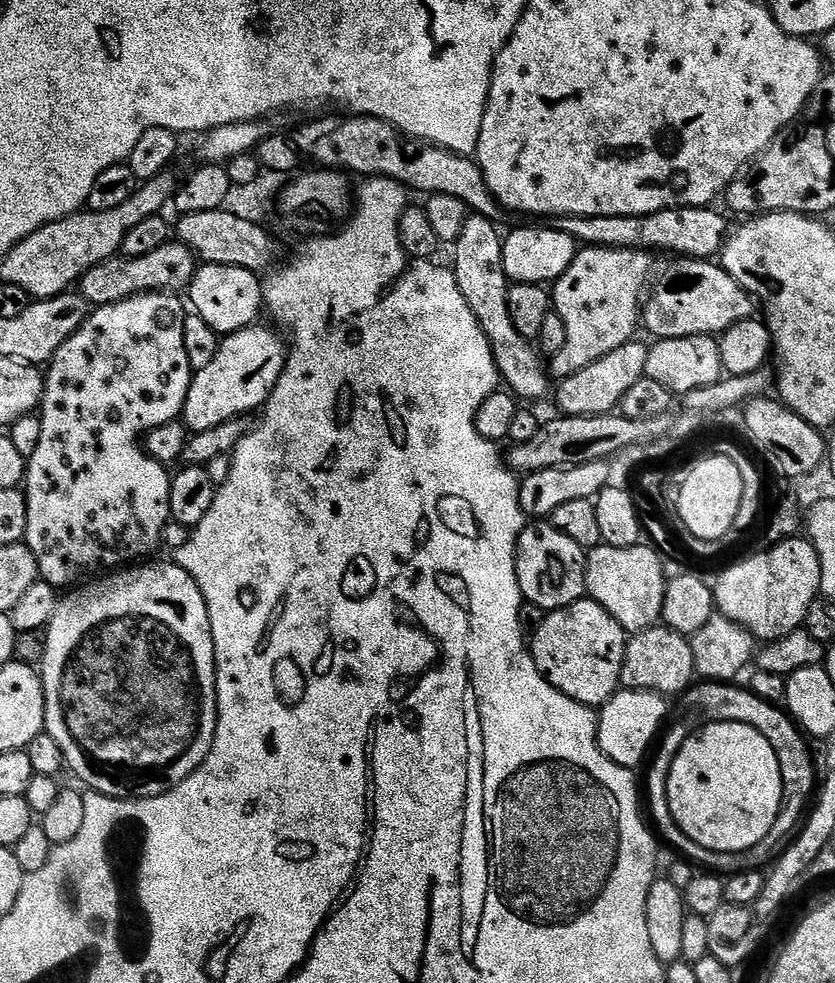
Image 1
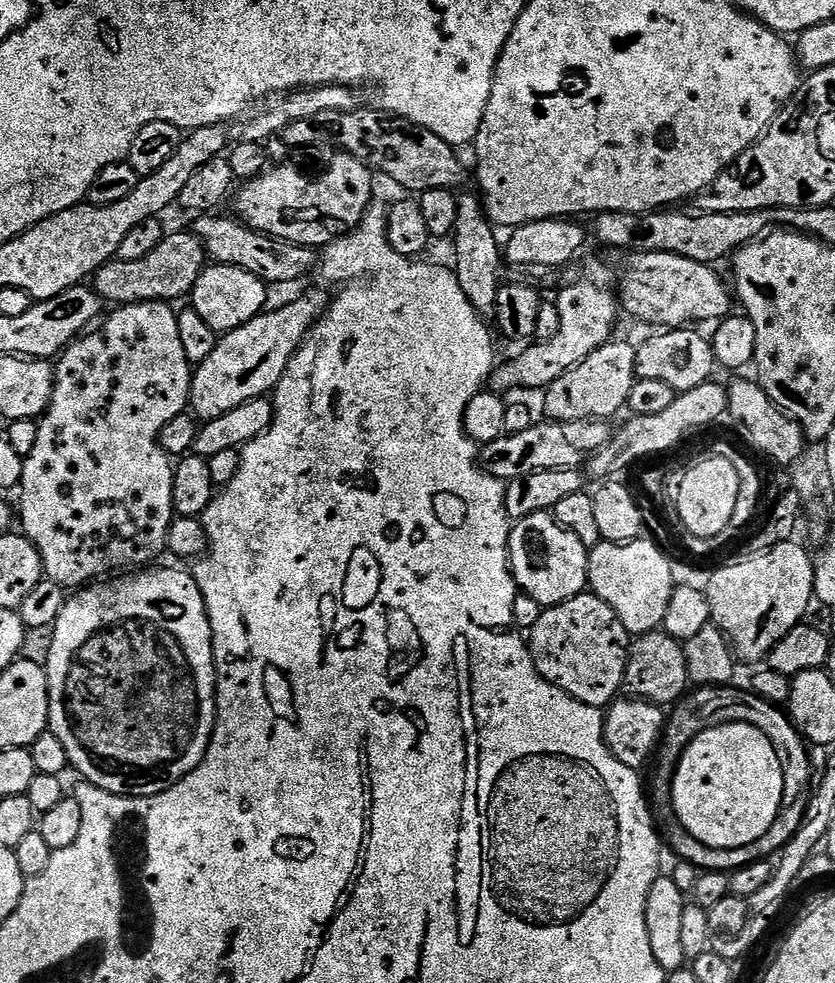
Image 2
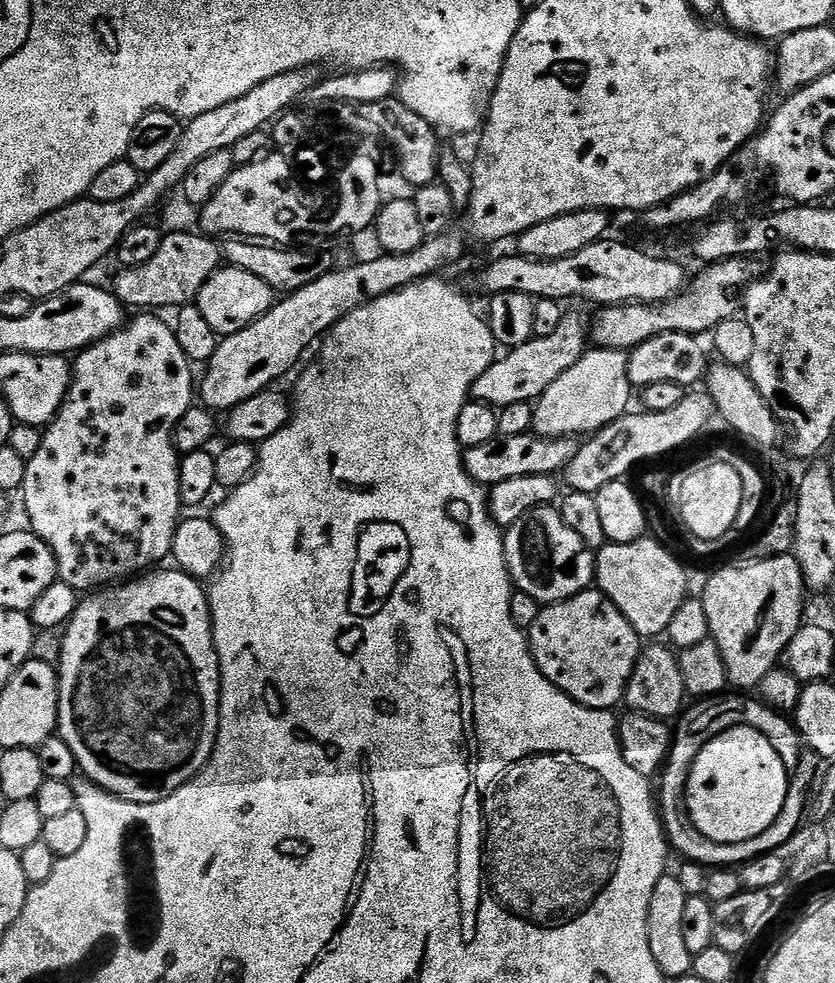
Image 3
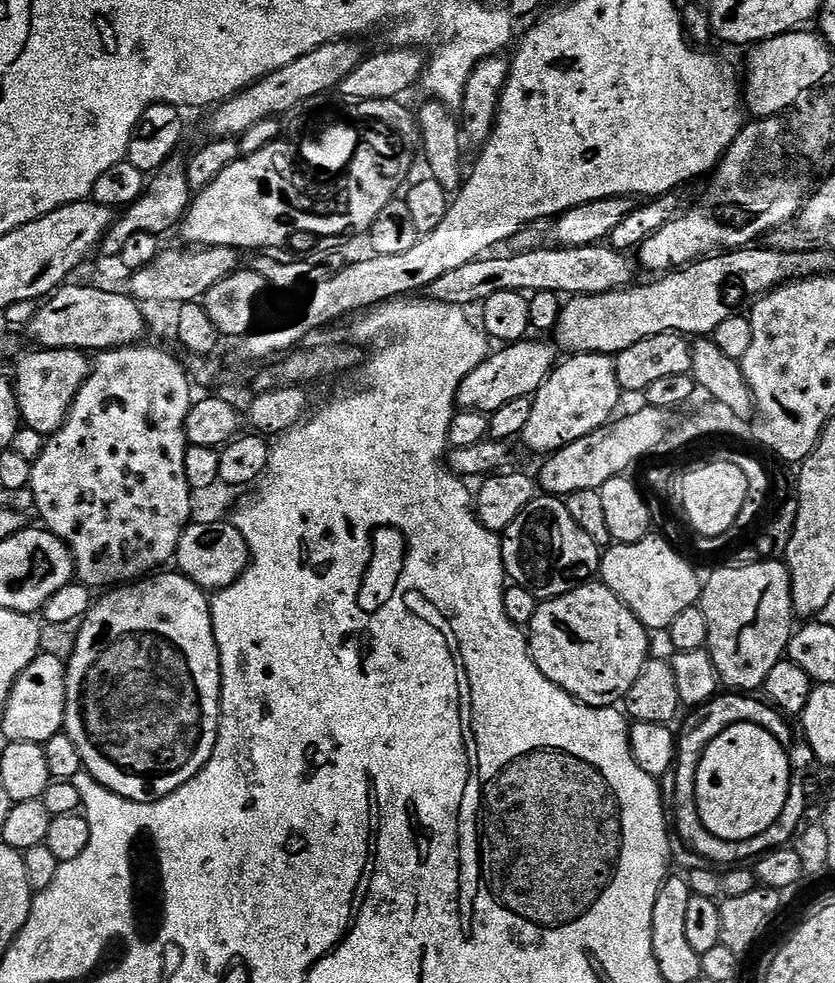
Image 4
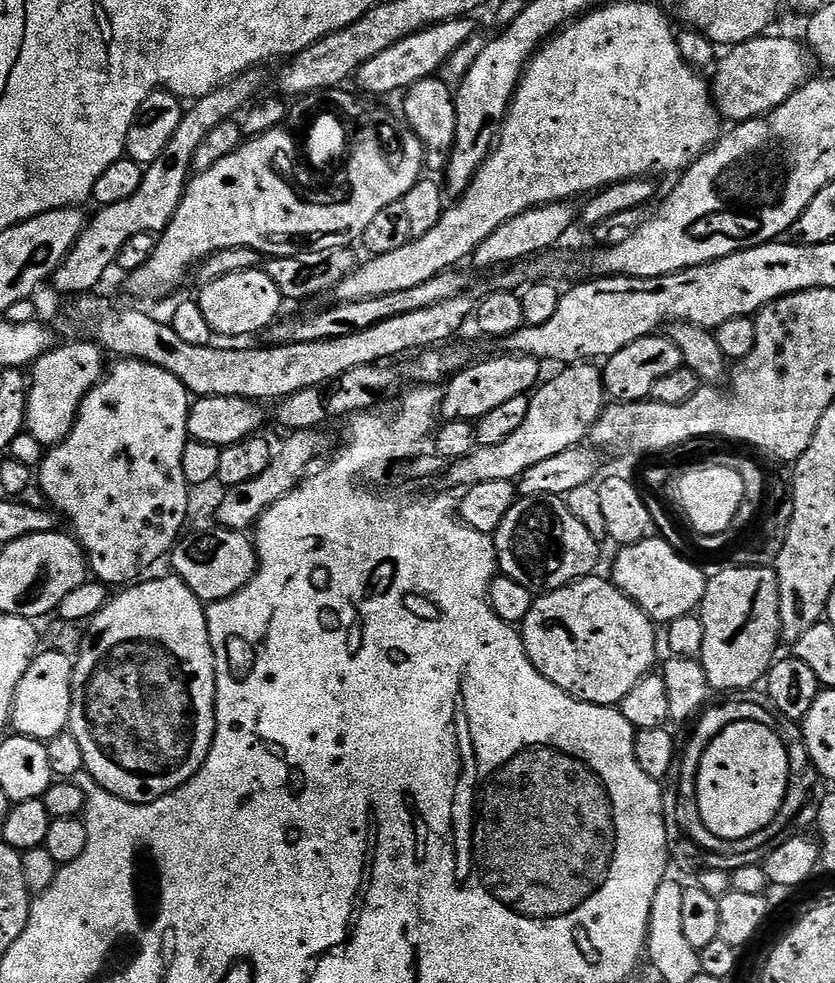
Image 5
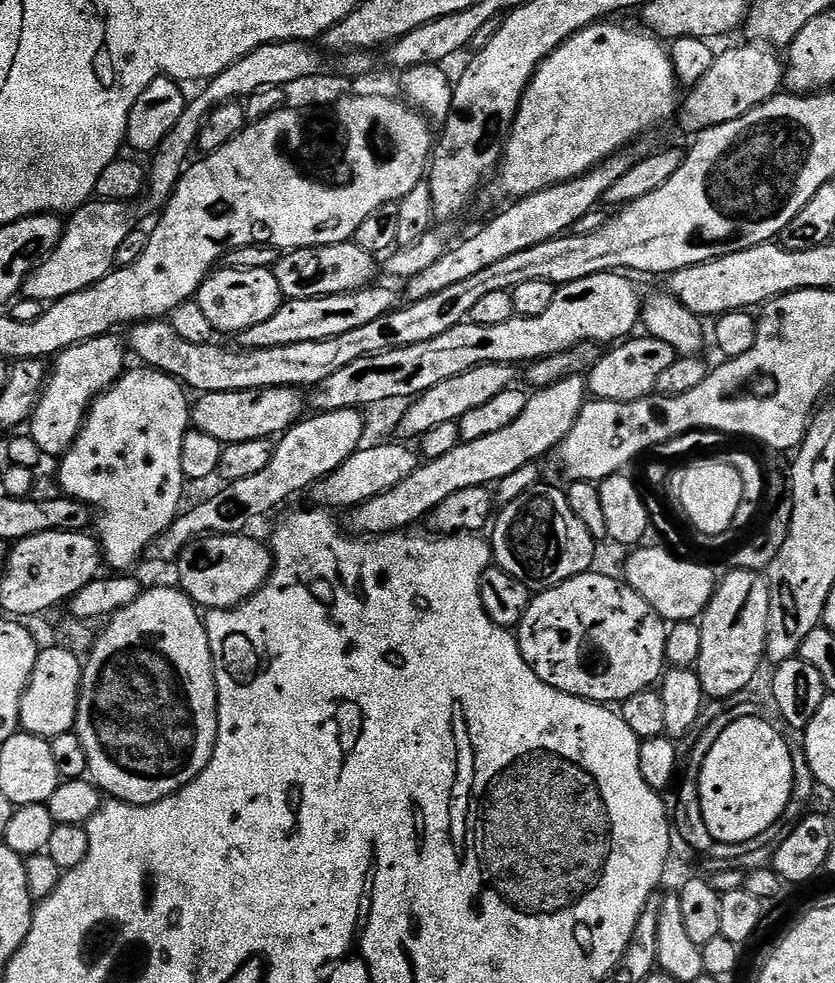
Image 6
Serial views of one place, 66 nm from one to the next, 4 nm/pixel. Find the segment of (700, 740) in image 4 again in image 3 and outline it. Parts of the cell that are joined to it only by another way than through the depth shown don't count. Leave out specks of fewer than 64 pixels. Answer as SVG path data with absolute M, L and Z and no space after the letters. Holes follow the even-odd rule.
M693 747L676 748L676 756L668 756L662 771L659 773L658 815L664 826L664 835L670 845L671 851L673 853L681 852L684 855L683 859L685 861L694 864L703 864L709 870L727 868L724 860L734 860L740 866L740 856L744 856L744 852L736 852L736 856L732 856L732 852L728 852L728 848L716 848L718 842L706 838L706 834L702 834L702 830L698 830L688 816L686 793L690 770L692 769L692 763L695 761L696 751Z

